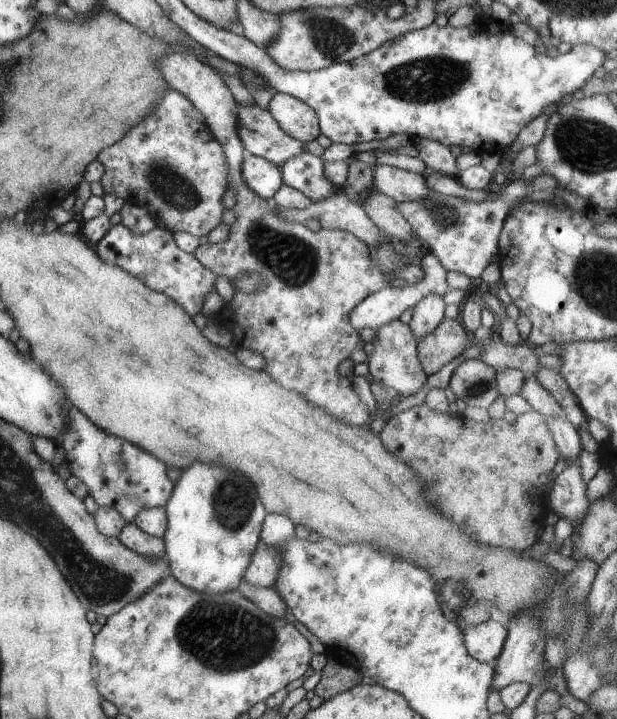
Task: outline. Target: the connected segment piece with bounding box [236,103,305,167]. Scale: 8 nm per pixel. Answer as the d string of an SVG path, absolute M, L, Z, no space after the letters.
M255 103L253 106L238 104L236 110L238 138L242 140L247 154L264 158L280 167L286 160L305 152L304 144L288 136L268 109Z

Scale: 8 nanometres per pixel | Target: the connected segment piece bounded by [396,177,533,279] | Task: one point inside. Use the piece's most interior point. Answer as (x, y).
(463, 235)

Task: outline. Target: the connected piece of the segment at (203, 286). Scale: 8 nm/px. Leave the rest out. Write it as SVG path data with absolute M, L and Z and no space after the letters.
M124 224L112 225L94 248L104 262L120 266L122 270L140 278L151 290L174 300L190 317L201 313L204 297L215 291L216 274L202 266L193 254L181 250L173 234L166 229L155 227L146 234L134 234Z

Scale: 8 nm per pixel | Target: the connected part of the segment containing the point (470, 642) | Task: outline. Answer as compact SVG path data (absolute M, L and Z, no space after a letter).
M463 619L459 628L464 636L466 651L480 663L496 661L507 637L507 628L489 619L482 624L468 624Z

